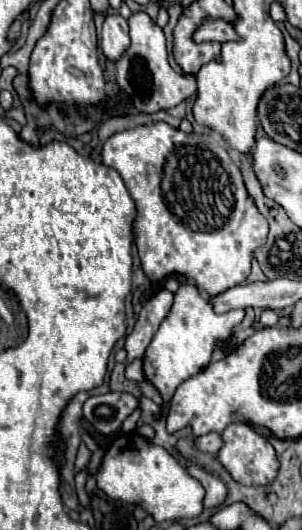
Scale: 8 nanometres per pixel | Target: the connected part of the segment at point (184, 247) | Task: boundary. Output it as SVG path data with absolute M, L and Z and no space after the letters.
M162 121L140 125L114 133L102 147L102 163L120 173L136 203L134 237L142 269L148 277L164 279L172 273L182 273L192 277L206 295L220 295L246 281L254 249L266 239L268 221L254 209L238 165L214 133L184 133Z

